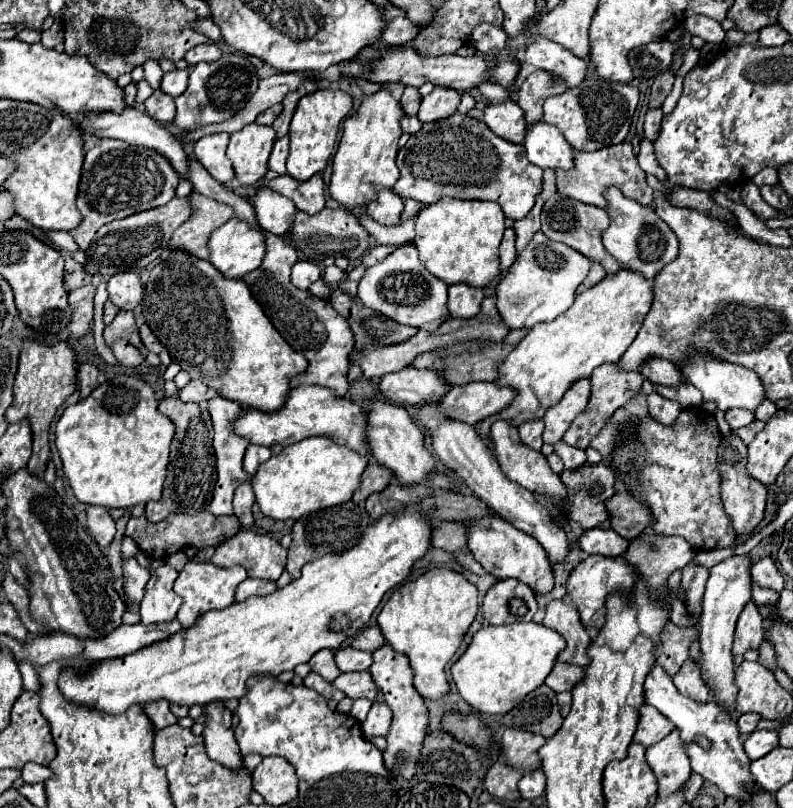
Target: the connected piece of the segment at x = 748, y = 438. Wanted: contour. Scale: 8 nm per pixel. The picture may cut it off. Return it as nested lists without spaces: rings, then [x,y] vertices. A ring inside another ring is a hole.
[[[752,421],[748,427],[742,427],[742,429],[736,431],[736,433],[738,433],[740,439],[748,445],[748,443],[752,443],[752,439],[756,437],[756,433],[762,431],[762,429],[764,429],[764,423],[762,423],[762,421]]]

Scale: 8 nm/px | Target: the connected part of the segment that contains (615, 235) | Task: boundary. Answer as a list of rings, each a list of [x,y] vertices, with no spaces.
[[[608,187],[604,191],[606,211],[610,217],[610,227],[602,231],[602,243],[606,251],[626,269],[638,271],[644,277],[654,277],[660,269],[678,255],[678,239],[670,227],[656,215],[652,207],[644,207],[634,199],[622,195],[618,187]]]

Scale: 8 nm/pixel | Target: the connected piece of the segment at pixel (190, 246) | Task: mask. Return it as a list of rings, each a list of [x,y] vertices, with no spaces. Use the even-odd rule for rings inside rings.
[[[192,191],[188,199],[192,201],[192,215],[174,231],[168,247],[190,253],[198,259],[208,259],[206,241],[214,229],[232,217],[232,209],[200,195],[198,191]]]

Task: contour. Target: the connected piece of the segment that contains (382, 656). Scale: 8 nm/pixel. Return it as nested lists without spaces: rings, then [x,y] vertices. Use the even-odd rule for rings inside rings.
[[[386,643],[386,647],[380,647],[380,649],[376,649],[376,653],[372,653],[372,659],[374,659],[374,663],[370,667],[370,675],[372,675],[374,683],[376,683],[376,687],[384,693],[386,705],[394,713],[394,721],[392,721],[390,733],[386,737],[388,747],[384,751],[384,763],[386,763],[386,769],[394,777],[412,779],[414,769],[416,769],[416,761],[420,757],[422,741],[426,737],[428,709],[424,705],[424,699],[420,697],[420,693],[412,685],[412,671],[410,671],[410,665],[408,665],[408,657],[404,653],[394,651]]]

